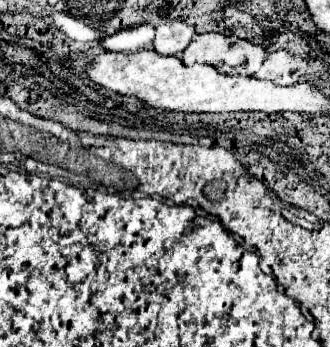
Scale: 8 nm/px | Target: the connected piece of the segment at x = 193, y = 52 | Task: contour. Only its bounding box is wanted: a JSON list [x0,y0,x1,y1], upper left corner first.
[185,32,267,76]

